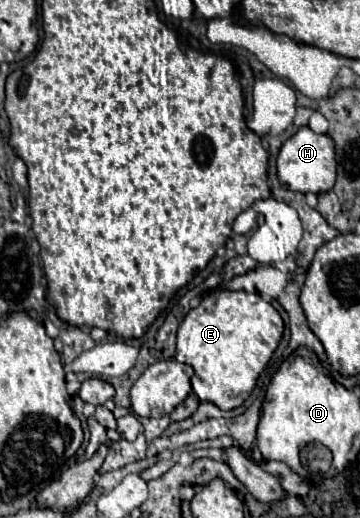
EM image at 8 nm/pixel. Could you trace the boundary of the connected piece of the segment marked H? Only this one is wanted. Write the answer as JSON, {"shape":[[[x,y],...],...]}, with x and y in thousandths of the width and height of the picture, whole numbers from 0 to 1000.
{"shape":[[[836,245],[814,264],[803,264],[769,303],[775,349],[792,365],[836,373],[897,373],[931,353],[931,276],[914,261],[886,261],[858,245]]]}

